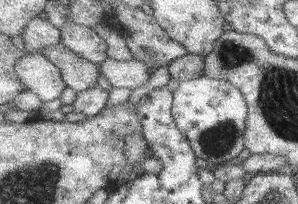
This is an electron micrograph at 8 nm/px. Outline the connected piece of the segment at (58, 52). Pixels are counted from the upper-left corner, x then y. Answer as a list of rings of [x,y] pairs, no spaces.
[[[63,42],[46,46],[42,53],[60,69],[66,85],[76,90],[76,93],[99,85],[100,65],[70,51]]]

